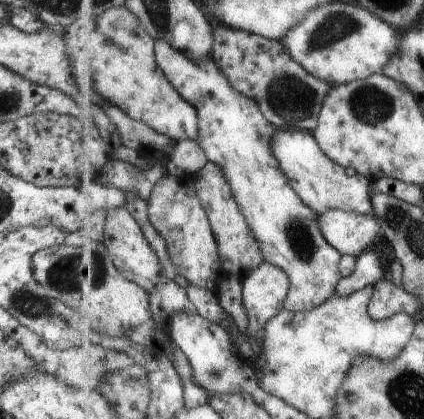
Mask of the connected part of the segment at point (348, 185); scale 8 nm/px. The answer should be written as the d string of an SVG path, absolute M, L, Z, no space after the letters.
M278 128L273 143L273 150L282 164L284 173L291 180L291 184L304 201L317 212L348 210L371 216L376 215L372 193L374 181L362 173L350 175L346 167L324 151L315 133L300 128Z

